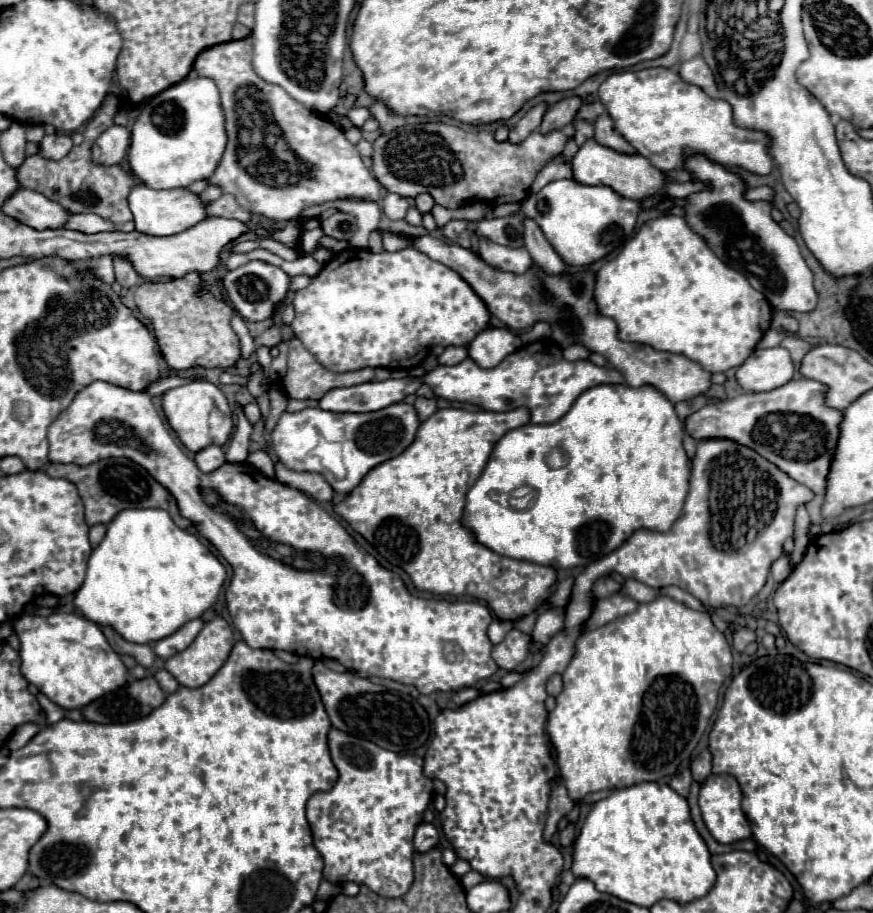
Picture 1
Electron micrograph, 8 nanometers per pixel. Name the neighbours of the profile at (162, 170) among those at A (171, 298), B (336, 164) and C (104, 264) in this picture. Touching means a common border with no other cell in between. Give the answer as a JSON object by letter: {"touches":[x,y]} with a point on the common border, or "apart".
{"A":"apart","B":{"touches":[223,117]},"C":"apart"}

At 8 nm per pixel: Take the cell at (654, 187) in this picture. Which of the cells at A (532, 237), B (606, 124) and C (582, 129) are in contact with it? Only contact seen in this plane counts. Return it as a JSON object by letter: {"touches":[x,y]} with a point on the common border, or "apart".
{"A":"apart","B":{"touches":[612,148]},"C":{"touches":[586,140]}}

